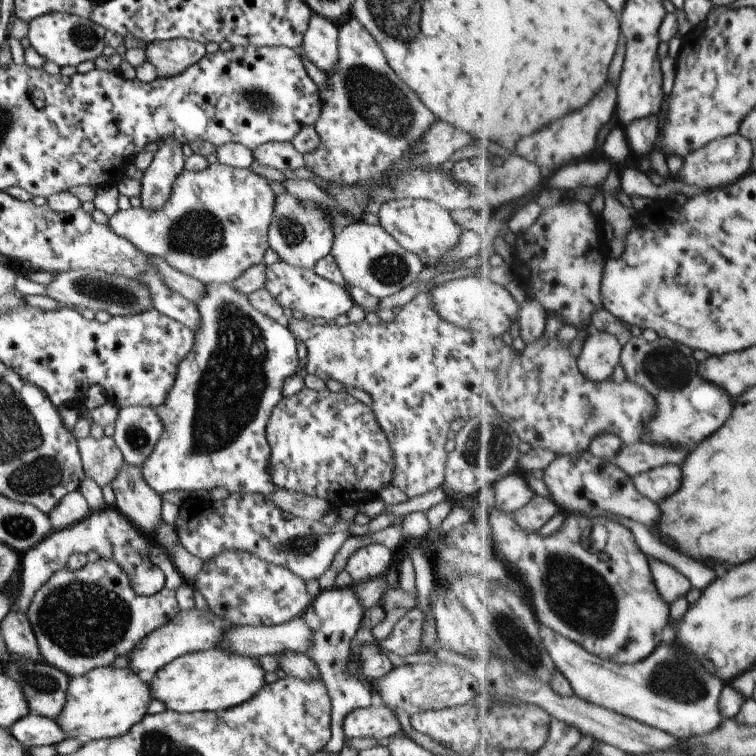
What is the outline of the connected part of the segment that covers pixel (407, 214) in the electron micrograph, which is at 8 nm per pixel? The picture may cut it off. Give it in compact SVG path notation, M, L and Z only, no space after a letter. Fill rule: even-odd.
M393 199L382 203L380 225L388 232L397 244L406 251L417 255L426 267L436 266L439 260L458 243L460 234L467 222L457 222L450 214L437 203L429 199Z

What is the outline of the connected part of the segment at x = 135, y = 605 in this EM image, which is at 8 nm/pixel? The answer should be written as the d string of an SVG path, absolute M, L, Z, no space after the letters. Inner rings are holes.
M148 541L145 551L149 562L159 567L166 577L164 587L154 595L136 593L127 572L112 559L103 557L96 562L87 562L82 569L74 571L66 566L52 574L52 577L34 594L30 606L24 612L36 638L42 661L65 673L72 680L96 668L111 666L118 656L130 655L146 636L177 616L180 609L175 596L176 588L185 581L176 571L166 549Z

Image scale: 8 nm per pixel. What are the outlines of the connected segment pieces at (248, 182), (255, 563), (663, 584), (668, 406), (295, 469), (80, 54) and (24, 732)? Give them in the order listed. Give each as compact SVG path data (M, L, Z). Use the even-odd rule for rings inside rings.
M216 163L201 172L184 170L173 181L170 197L161 209L119 210L108 224L143 254L163 259L204 285L231 285L248 268L264 263L275 196L262 176Z
M229 549L214 559L204 561L193 586L202 593L211 612L223 618L225 624L280 625L300 617L312 605L313 597L307 590L307 582L293 574L288 568L268 563L248 551Z
M654 558L651 568L655 574L656 585L659 586L659 592L670 605L676 603L680 598L688 596L694 588L688 576L684 576L680 570L676 570L674 565L670 565L666 561Z
M644 336L632 337L623 348L622 365L628 378L643 385L659 402L659 414L652 423L649 423L647 440L666 446L683 445L686 449L694 451L732 418L734 408L736 408L734 398L722 386L704 379L698 372L700 364L694 359L693 349L689 345L667 337L658 337L654 342L647 342Z
M304 388L293 396L283 396L280 402L278 402L278 405L272 410L271 418L268 420L268 425L266 426L266 439L271 449L271 464L269 472L272 476L272 481L277 488L279 487L286 491L303 493L312 497L320 498L321 500L327 501L330 506L353 508L356 504L379 498L380 491L391 484L393 457L391 449L389 448L388 440L378 427L371 406L366 406L366 404L359 402L354 396L351 396L345 390L340 392L330 392L327 388L320 391L312 391L311 389Z
M49 13L39 15L28 23L27 38L31 48L34 48L45 60L50 60L58 66L77 67L87 60L96 61L103 54L105 47L105 29L92 20L84 19L71 13Z
M33 713L18 720L10 728L10 732L24 747L54 747L67 739L56 720Z

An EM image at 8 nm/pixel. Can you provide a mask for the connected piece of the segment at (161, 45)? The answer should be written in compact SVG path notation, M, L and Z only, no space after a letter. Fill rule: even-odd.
M183 37L168 42L153 41L144 50L146 60L157 69L158 77L181 74L207 54L204 44Z

